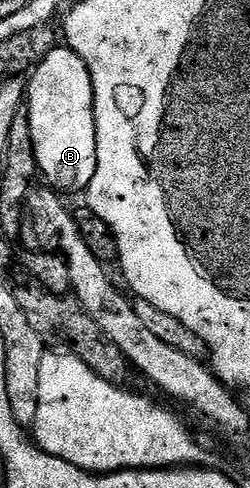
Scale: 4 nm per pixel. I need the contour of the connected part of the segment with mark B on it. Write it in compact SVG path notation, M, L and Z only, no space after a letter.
M66 46L48 47L41 59L34 65L25 88L25 107L28 112L35 162L48 185L60 194L66 192L86 193L93 182L93 174L97 174L97 134L95 133L95 95L93 82L85 62L74 50Z

